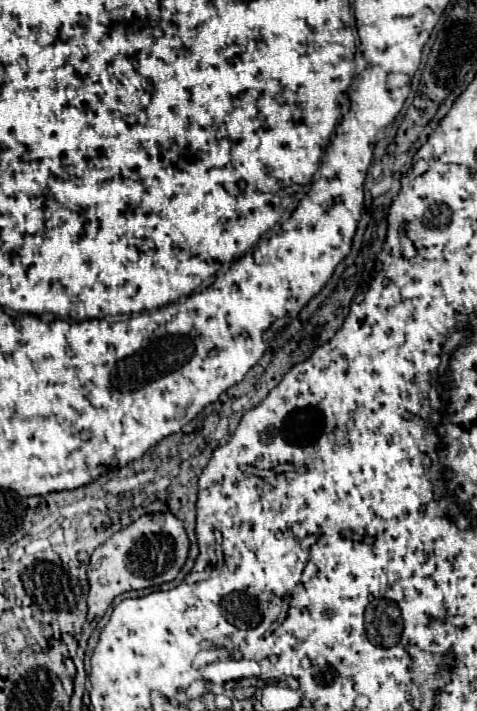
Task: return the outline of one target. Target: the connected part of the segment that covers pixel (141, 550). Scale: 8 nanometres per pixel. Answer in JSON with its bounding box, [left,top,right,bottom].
[84,512,190,634]

